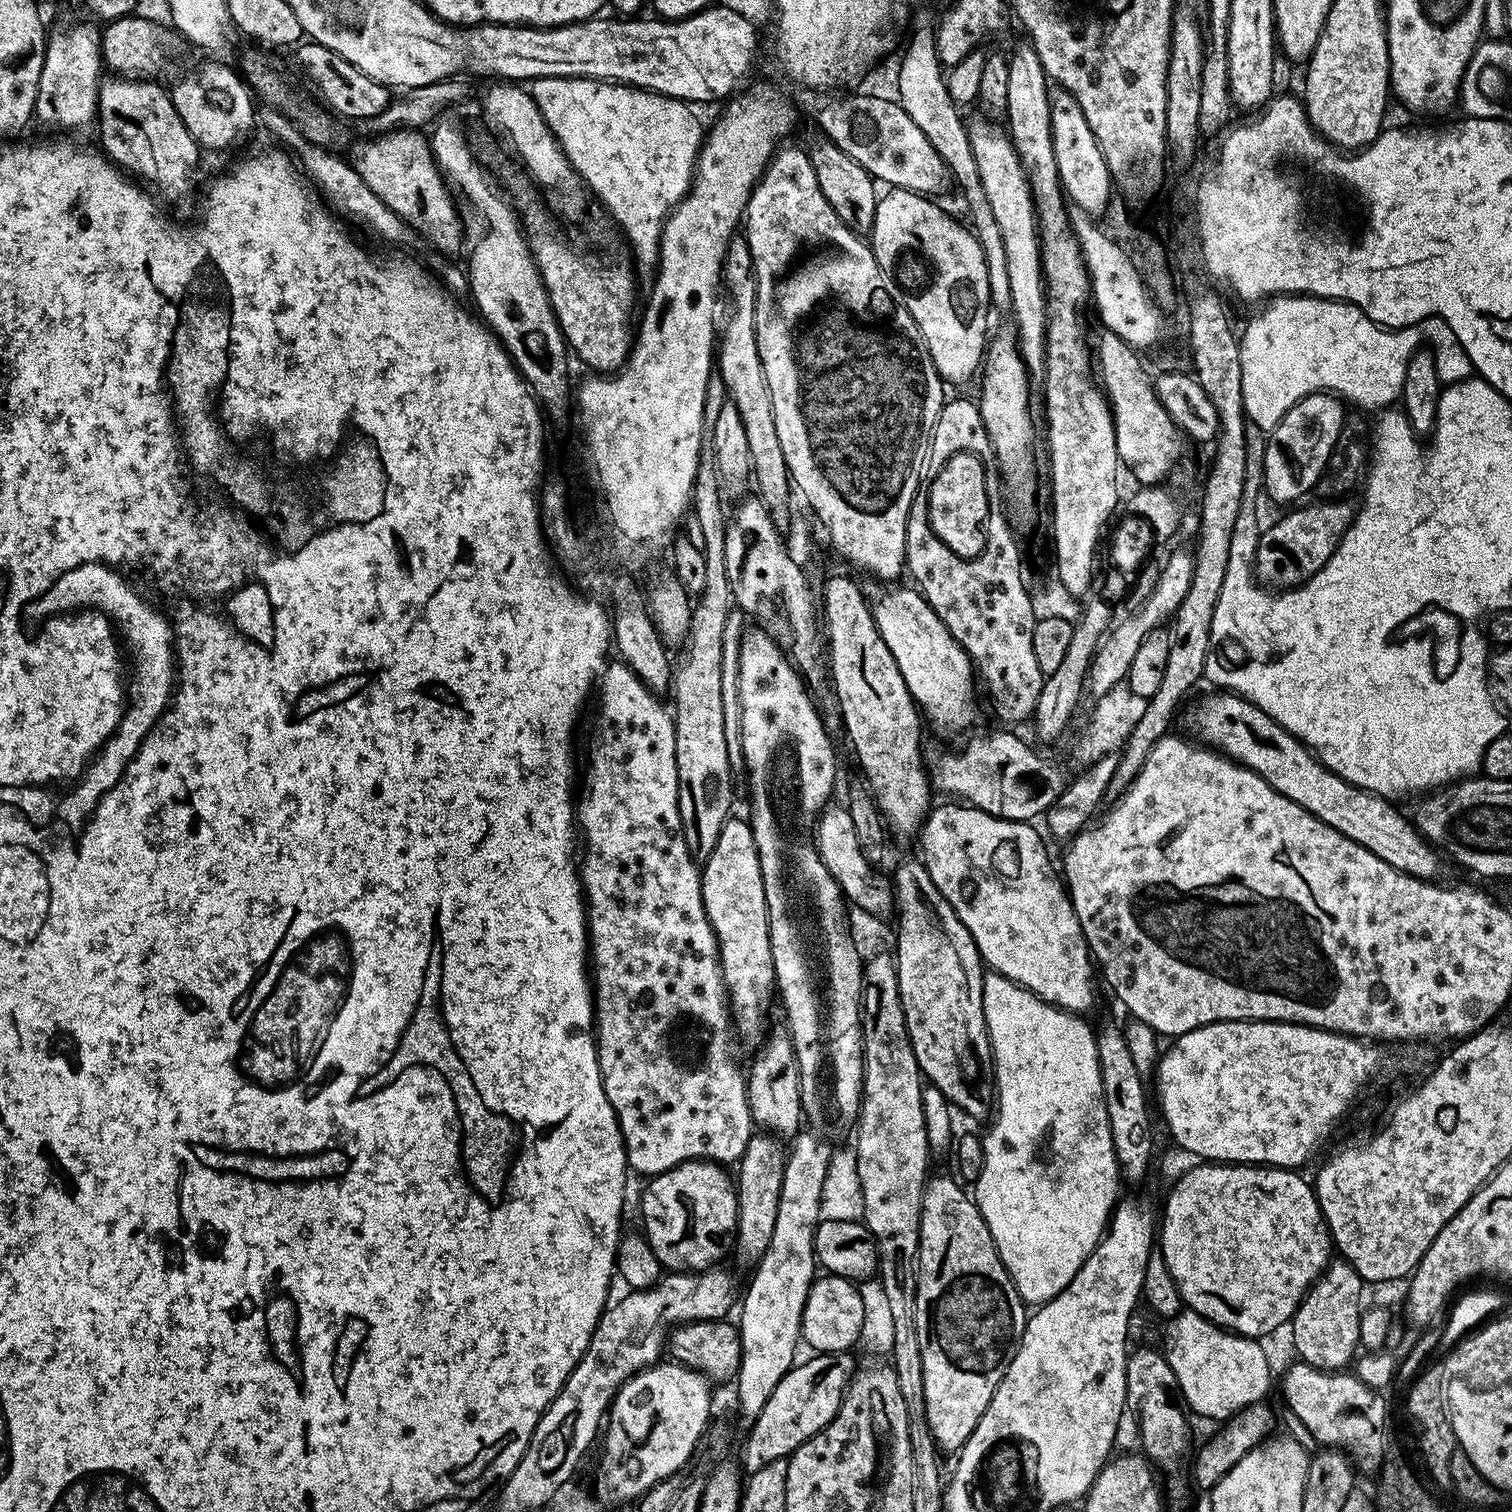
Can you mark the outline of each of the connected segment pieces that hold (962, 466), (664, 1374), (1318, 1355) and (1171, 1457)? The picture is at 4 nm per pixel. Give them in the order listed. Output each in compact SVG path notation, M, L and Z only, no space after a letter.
M956 452L945 462L942 469L938 470L937 475L931 479L929 485L930 488L926 492L928 495L929 522L936 536L950 548L955 556L961 557L963 560L972 560L984 552L989 514L990 482L985 478L985 468L981 460L969 452Z
M657 1362L628 1379L617 1390L612 1406L606 1413L606 1427L602 1432L604 1449L600 1452L600 1465L596 1468L596 1496L604 1504L620 1504L623 1500L636 1502L656 1483L679 1473L683 1464L691 1458L700 1435L702 1440L709 1427L708 1411L712 1408L709 1381L679 1362L664 1363Z
M1336 1258L1325 1268L1319 1280L1312 1285L1311 1290L1304 1295L1304 1301L1296 1307L1292 1315L1290 1329L1292 1328L1292 1344L1301 1361L1324 1372L1339 1372L1347 1369L1353 1363L1354 1357L1360 1348L1360 1291L1366 1288L1365 1281L1353 1270L1352 1265L1343 1258Z
M1150 1348L1136 1349L1129 1355L1127 1362L1127 1411L1138 1418L1138 1438L1143 1455L1157 1469L1165 1468L1172 1472L1188 1450L1190 1430L1187 1411L1175 1374L1164 1354Z

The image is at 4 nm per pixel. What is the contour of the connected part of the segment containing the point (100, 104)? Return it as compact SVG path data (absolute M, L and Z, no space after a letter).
M108 74L101 79L96 103L99 147L117 168L145 185L153 184L155 195L161 201L184 204L192 196L192 175L196 172L202 149L190 130L182 126L182 118L178 118L178 110L174 110L169 89L156 83L160 82L119 74Z

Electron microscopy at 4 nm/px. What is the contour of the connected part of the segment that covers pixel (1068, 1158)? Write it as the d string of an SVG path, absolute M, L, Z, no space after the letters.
M991 970L984 974L984 1013L988 1037L992 1043L992 1059L996 1061L996 1091L994 1093L994 1115L988 1133L983 1133L984 1165L982 1174L974 1185L974 1199L980 1207L982 1218L994 1238L994 1246L1002 1258L1005 1270L1016 1284L1020 1299L1028 1306L1039 1306L1047 1300L1053 1300L1059 1292L1078 1274L1082 1262L1098 1246L1108 1227L1108 1221L1118 1203L1116 1191L1122 1185L1120 1167L1114 1154L1114 1142L1110 1134L1110 1118L1106 1114L1106 1102L1102 1094L1102 1074L1098 1066L1098 1050L1096 1049L1096 1032L1087 1024L1083 1015L1066 1012L1047 1004L1040 996L1020 984L1008 980L1002 974Z

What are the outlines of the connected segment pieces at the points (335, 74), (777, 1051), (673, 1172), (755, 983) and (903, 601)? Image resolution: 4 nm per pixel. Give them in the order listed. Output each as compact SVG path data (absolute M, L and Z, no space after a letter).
M304 42L295 49L295 52L301 70L308 75L309 82L316 87L316 92L320 95L319 103L337 117L343 118L345 121L348 119L361 122L364 119L374 118L375 115L386 110L388 104L392 103L393 93L385 84L374 82L374 78L362 74L362 70L358 70L358 66L346 62L346 58L334 54L334 50L321 44Z
M780 1026L768 1036L768 1041L760 1048L760 1053L752 1060L752 1069L747 1069L748 1105L753 1125L762 1127L777 1137L795 1137L801 1131L802 1109L800 1107L800 1071L796 1061L796 1051L787 1027Z
M687 1160L685 1164L679 1164L677 1168L671 1168L669 1172L662 1172L659 1176L651 1177L645 1183L648 1185L644 1188L644 1201L640 1204L640 1212L644 1215L644 1228L642 1227L642 1232L665 1269L673 1272L703 1272L713 1266L719 1265L721 1263L720 1259L727 1252L729 1255L730 1245L733 1243L734 1233L736 1231L736 1215L738 1214L738 1206L740 1204L736 1200L733 1177L731 1175L728 1177L724 1172L727 1171L721 1165L710 1160Z
M729 818L718 834L717 845L713 852L703 861L702 902L706 906L706 914L710 918L710 926L716 935L720 947L720 970L724 974L724 986L730 1005L730 1016L735 1027L752 1036L764 1024L764 1011L768 1003L774 1000L776 975L774 974L774 958L770 950L770 934L768 933L768 915L766 914L766 890L762 886L762 870L758 850L754 846L754 834L747 819Z
M870 583L863 587L863 593L875 626L894 656L902 678L927 723L929 720L931 726L944 736L966 729L976 718L976 675L972 660L915 587Z

